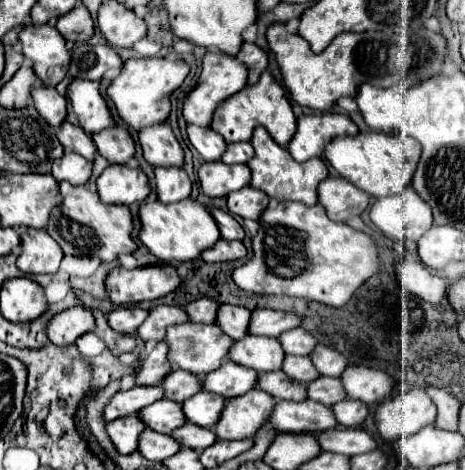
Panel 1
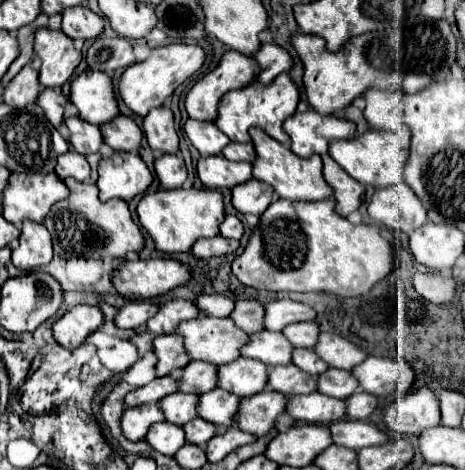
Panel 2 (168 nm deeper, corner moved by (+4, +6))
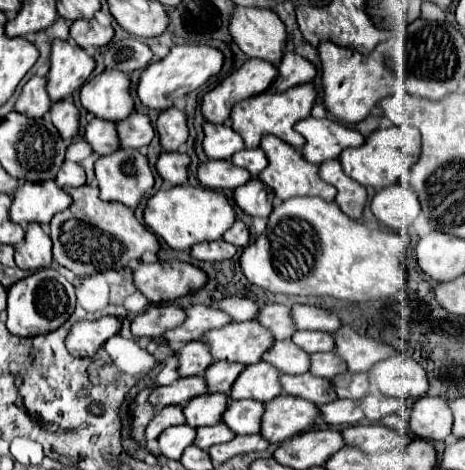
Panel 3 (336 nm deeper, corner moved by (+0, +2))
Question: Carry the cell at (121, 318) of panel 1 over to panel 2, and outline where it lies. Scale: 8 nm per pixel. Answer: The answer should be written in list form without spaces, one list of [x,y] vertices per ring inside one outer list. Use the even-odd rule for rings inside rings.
[[[131,301],[119,309],[115,315],[115,325],[119,329],[139,329],[149,321],[151,313],[157,313],[157,309],[157,305],[147,301]]]

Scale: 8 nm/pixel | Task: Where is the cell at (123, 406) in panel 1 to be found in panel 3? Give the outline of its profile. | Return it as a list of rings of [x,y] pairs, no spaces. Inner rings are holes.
[[[201,375],[195,377],[181,377],[173,385],[167,387],[155,387],[153,389],[153,405],[167,407],[167,405],[185,405],[193,397],[205,395],[207,383]]]

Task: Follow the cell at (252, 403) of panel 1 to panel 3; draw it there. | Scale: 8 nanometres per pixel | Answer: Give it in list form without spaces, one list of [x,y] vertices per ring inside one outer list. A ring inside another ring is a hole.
[[[281,395],[265,403],[261,435],[269,443],[281,443],[297,433],[309,431],[319,417],[319,407],[307,399]]]

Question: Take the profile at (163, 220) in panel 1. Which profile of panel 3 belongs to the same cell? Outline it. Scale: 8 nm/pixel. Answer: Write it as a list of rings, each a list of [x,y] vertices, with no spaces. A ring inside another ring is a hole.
[[[189,183],[167,191],[157,191],[153,197],[149,197],[143,215],[145,225],[177,251],[189,251],[191,245],[201,241],[217,241],[235,223],[235,209],[221,191],[193,187]]]

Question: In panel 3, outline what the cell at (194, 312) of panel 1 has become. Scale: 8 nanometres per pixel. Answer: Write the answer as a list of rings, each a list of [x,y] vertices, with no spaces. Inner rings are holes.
[[[227,297],[219,301],[219,307],[221,311],[229,313],[235,321],[257,319],[257,313],[259,313],[259,303],[249,297]]]

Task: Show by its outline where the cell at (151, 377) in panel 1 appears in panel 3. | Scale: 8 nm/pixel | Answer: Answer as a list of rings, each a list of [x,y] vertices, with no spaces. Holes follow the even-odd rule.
[[[203,341],[187,343],[177,353],[177,359],[179,359],[179,373],[181,373],[181,377],[201,375],[213,363],[213,357],[209,353],[209,345],[203,343]]]

